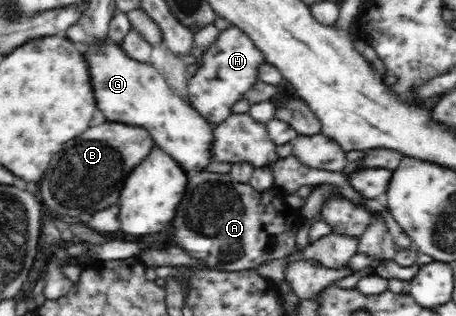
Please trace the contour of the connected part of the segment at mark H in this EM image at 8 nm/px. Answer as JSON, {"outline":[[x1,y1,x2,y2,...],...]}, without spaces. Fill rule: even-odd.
{"outline":[[233,25,220,32,216,43,209,50,203,47,202,54,201,60,191,60,198,65,202,61,202,66,188,82,189,100,203,118,216,125,227,121,232,114,231,107,258,82,258,67,265,63,265,58,247,33]]}

